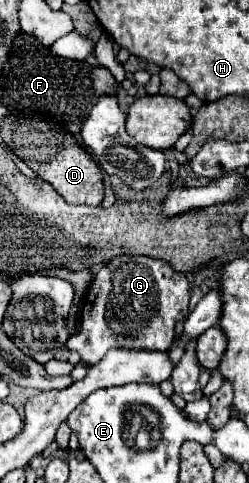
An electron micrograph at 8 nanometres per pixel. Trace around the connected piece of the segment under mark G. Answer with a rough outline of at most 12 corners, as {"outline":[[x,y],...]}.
{"outline":[[118,256],[94,276],[66,346],[86,366],[120,346],[164,352],[188,278]]}

